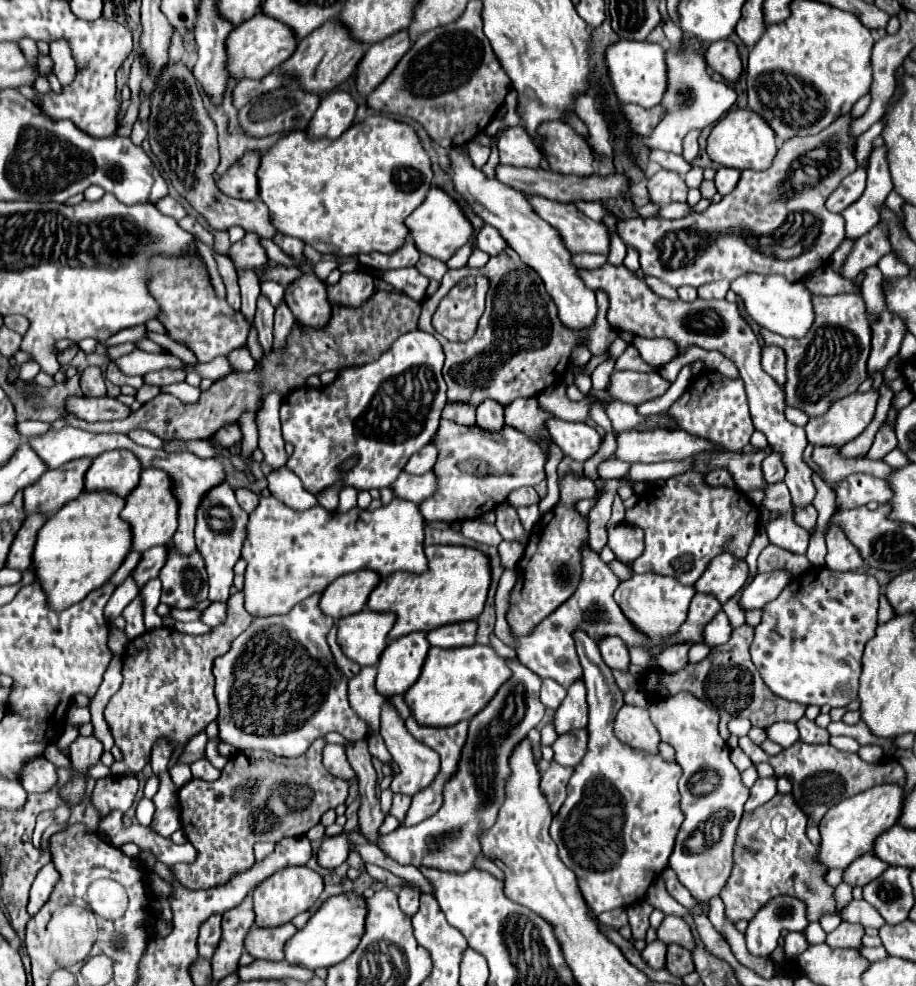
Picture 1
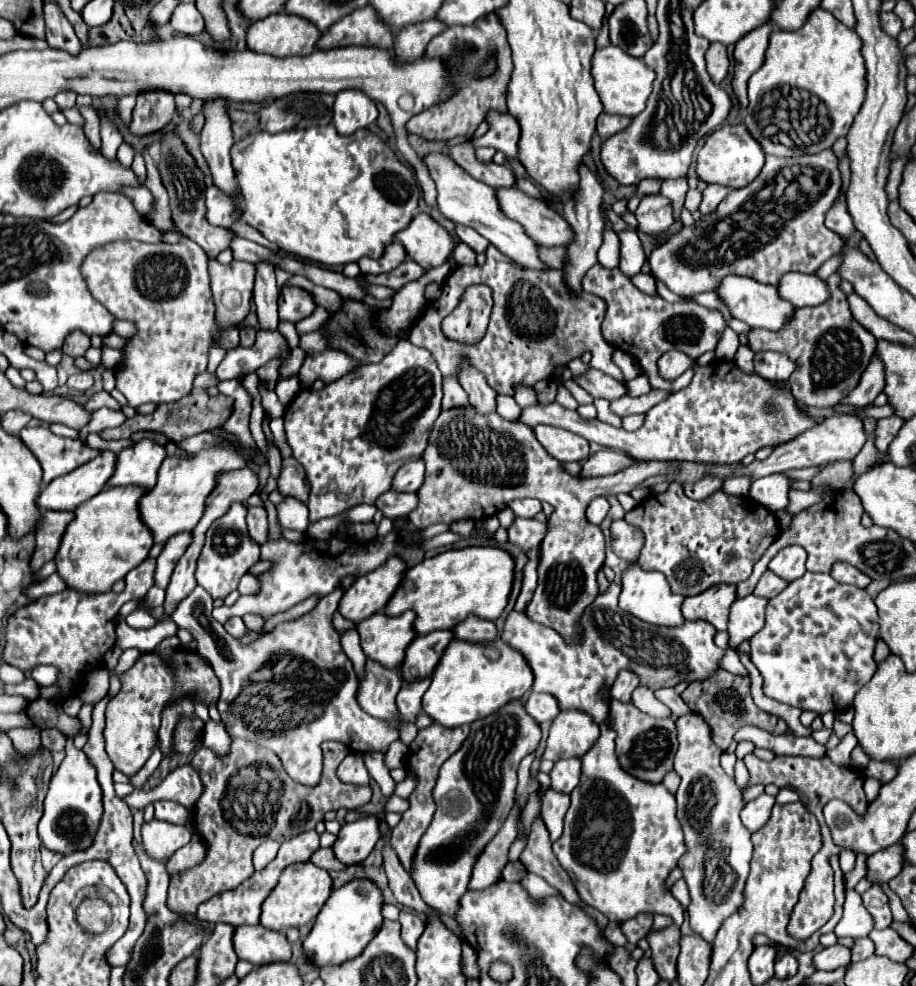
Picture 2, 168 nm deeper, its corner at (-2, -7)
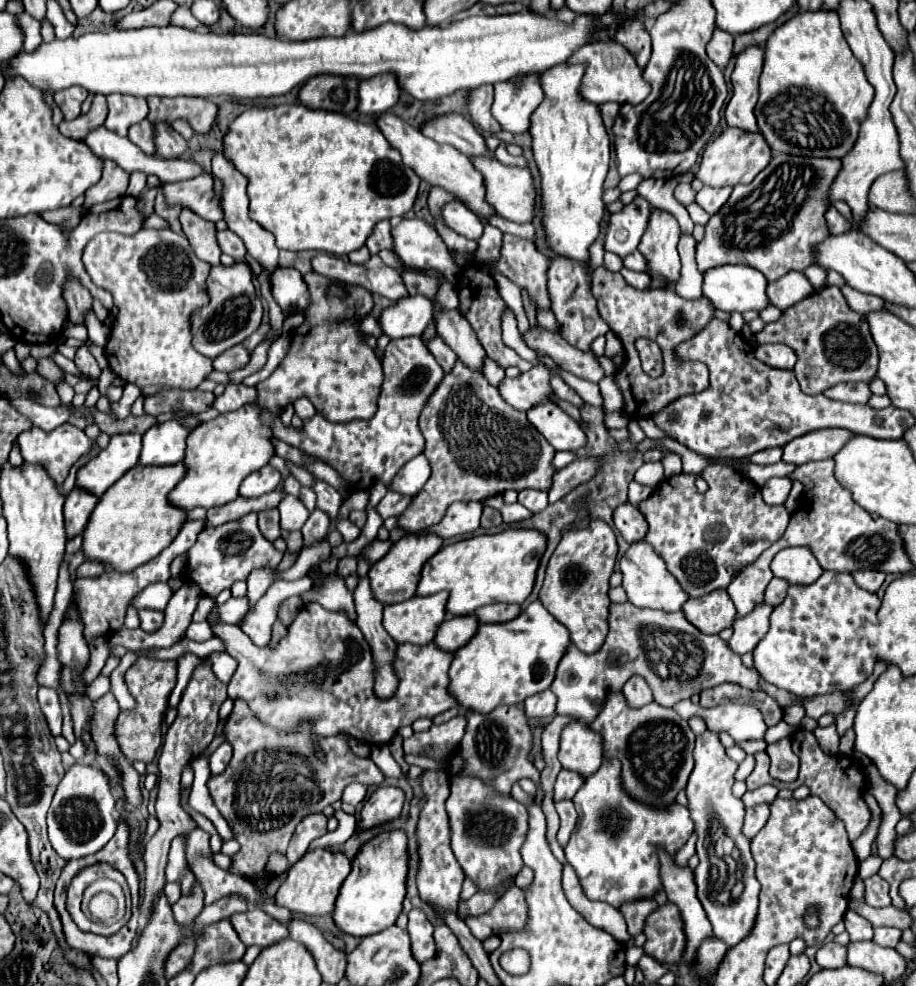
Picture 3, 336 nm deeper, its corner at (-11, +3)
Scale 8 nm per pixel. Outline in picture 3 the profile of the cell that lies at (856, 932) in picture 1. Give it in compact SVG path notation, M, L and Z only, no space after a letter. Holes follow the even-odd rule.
M829 941L819 947L815 961L819 963L821 969L837 969L847 965L847 949L845 945L839 945L835 941Z

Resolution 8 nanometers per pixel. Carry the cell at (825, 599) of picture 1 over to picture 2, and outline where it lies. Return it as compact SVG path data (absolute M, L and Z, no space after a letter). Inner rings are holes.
M806 571L766 605L766 625L750 639L750 661L764 679L764 695L780 703L808 709L818 715L842 711L852 705L854 695L876 673L872 659L878 639L878 609L872 597L856 585L842 585L828 573Z

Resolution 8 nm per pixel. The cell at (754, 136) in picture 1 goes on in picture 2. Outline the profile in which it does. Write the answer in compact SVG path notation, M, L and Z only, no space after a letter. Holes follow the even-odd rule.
M728 125L728 127L716 129L706 139L706 143L700 149L698 159L696 159L698 179L702 179L708 185L718 183L718 185L724 185L730 189L742 189L748 183L752 183L758 177L762 167L764 167L762 147L750 137L750 133L746 133L744 125Z

